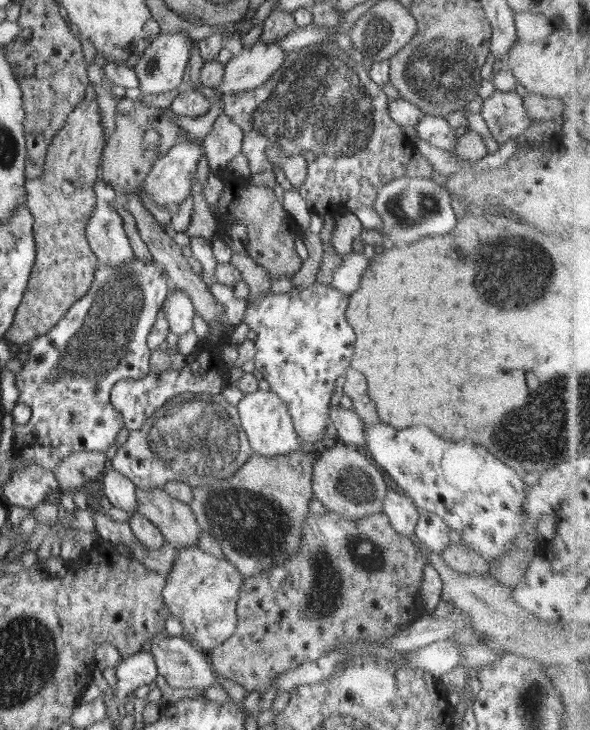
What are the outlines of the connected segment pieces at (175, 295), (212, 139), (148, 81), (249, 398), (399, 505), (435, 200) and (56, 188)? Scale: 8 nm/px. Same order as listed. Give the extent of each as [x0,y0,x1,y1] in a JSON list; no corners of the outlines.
[[164,289,196,335],[202,113,243,171],[133,32,194,94],[236,390,301,457],[382,489,421,537],[374,177,458,249],[4,82,106,347]]

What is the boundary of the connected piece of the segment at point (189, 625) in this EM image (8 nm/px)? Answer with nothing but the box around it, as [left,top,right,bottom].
[162,546,244,653]

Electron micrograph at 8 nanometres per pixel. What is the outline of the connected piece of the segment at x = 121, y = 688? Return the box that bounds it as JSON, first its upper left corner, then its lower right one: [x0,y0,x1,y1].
[114,650,158,702]

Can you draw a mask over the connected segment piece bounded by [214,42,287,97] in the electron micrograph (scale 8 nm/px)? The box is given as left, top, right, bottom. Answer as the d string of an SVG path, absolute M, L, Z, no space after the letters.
M257 42L250 47L243 47L224 65L222 81L214 88L216 95L220 97L264 84L282 66L286 54L278 42Z

